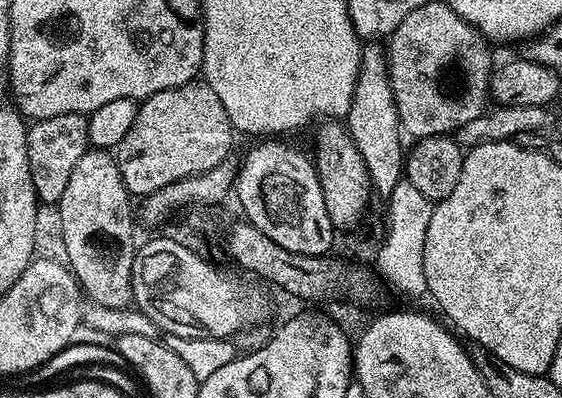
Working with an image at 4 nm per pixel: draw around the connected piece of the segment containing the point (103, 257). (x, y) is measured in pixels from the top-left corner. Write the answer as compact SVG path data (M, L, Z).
M90 149L82 157L82 161L78 161L78 165L74 165L74 173L70 173L70 181L66 184L66 193L62 193L58 204L58 210L60 210L60 235L64 238L64 251L68 254L66 263L72 274L75 275L77 283L80 284L81 292L83 292L91 302L97 303L98 305L106 305L110 309L122 311L131 308L134 303L132 300L132 270L136 264L136 252L138 250L136 231L132 228L132 219L134 223L134 199L133 196L129 195L126 185L122 181L122 175L118 169L115 158L113 158L107 150Z

